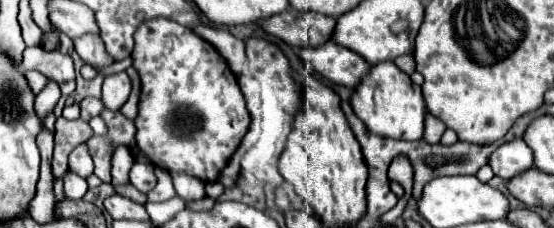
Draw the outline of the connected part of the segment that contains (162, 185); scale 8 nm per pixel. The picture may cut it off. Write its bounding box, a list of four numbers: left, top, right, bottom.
[147,167,175,201]

